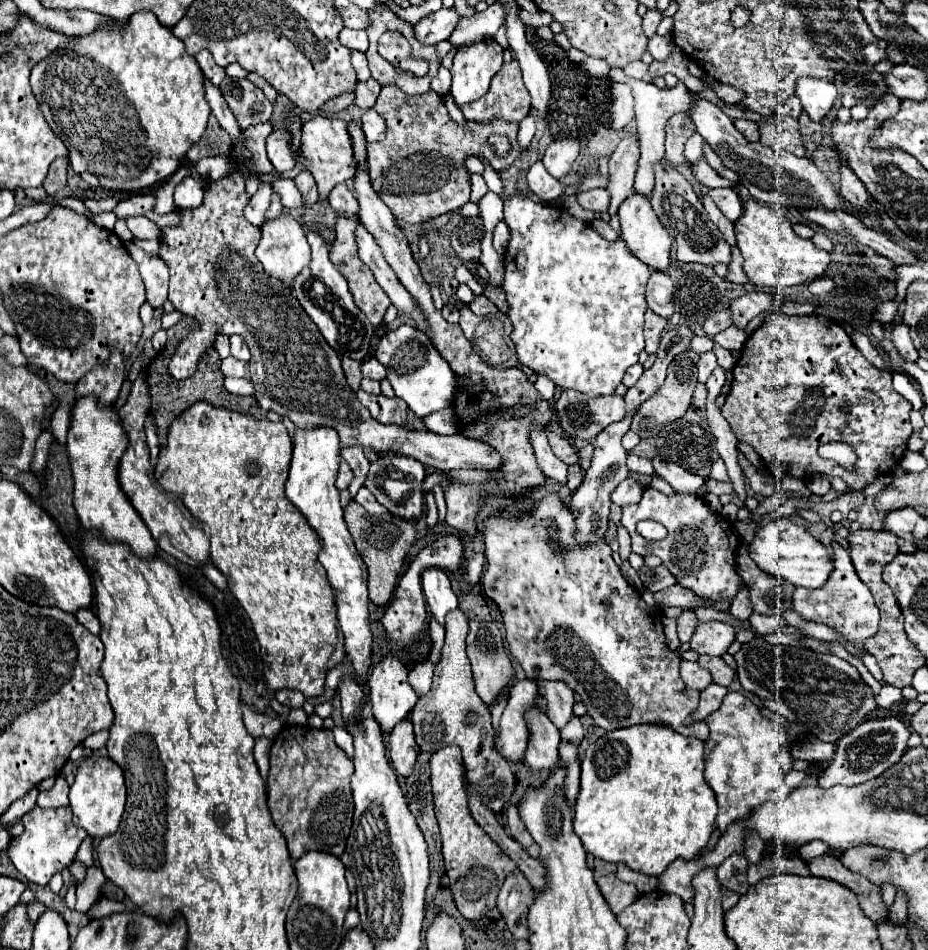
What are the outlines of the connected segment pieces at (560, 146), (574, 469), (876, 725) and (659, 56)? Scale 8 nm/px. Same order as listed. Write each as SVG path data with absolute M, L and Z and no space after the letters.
M563 138L563 140L555 140L547 148L543 156L543 164L553 178L561 180L571 172L571 166L577 160L577 156L579 156L579 142L575 138L569 138L569 140Z
M579 464L569 466L569 482L567 482L567 486L569 486L571 492L581 484L581 478L583 478L583 470L581 470L581 466L579 466Z
M881 718L881 720L867 720L859 724L851 734L845 734L837 746L835 756L825 768L825 772L819 776L821 788L831 786L857 786L861 782L867 782L879 774L883 774L889 766L899 762L903 752L907 750L907 738L911 736L909 728L899 718Z
M653 35L648 39L647 50L654 60L666 60L674 47L674 42L671 36Z

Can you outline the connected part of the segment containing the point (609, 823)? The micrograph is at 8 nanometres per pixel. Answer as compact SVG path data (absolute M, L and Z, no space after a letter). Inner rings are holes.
M629 726L607 732L587 746L573 828L583 848L595 858L625 864L647 876L661 876L675 858L693 860L705 848L715 828L715 816L715 792L703 778L703 742L697 738L685 738L667 726Z

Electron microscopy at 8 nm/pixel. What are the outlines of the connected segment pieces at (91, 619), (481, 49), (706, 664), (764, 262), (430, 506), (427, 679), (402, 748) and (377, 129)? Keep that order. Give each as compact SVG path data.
M83 608L83 610L79 610L77 614L75 614L75 618L91 632L91 634L99 634L99 630L101 630L101 626L99 626L99 618L95 616L95 612L93 610L89 610L89 608Z
M493 38L459 46L453 58L451 96L461 106L487 94L491 78L503 64L503 50Z
M699 656L697 660L705 670L711 672L713 682L721 684L721 686L729 686L735 678L735 672L721 660L721 658L711 658L711 656Z
M753 198L745 202L743 216L735 222L735 236L737 248L745 258L743 270L749 282L759 288L787 288L811 282L821 278L831 262L829 252L815 248L811 240L799 238L785 216Z
M432 490L426 496L426 505L427 515L425 518L425 524L427 524L427 528L433 528L438 522L438 510Z
M429 660L415 664L415 668L409 674L409 682L415 688L417 694L427 694L431 688L431 678L433 678L433 664Z
M409 720L399 722L395 730L389 734L389 758L395 772L403 778L413 774L413 766L417 760L417 744L413 738L413 726Z
M371 108L363 114L361 118L363 122L363 132L367 136L367 142L375 142L375 140L383 140L385 138L385 120Z

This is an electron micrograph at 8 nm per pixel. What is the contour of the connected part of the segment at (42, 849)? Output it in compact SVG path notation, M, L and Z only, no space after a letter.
M35 806L29 814L23 816L21 821L24 825L23 834L11 840L11 862L29 882L45 886L53 874L61 872L75 860L75 854L77 854L83 838L87 836L87 832L83 828L77 828L71 822L69 806L67 808L49 808L49 810Z

